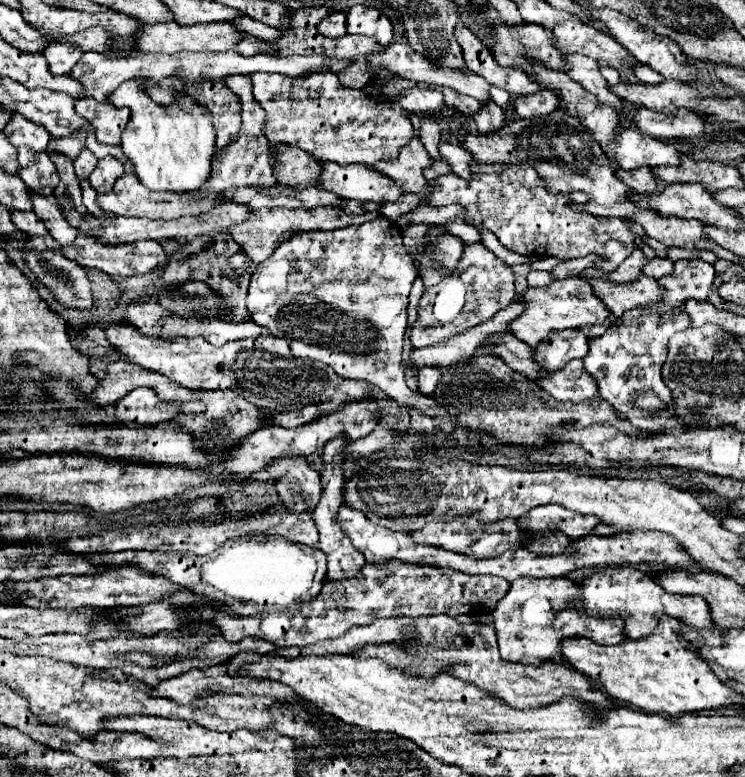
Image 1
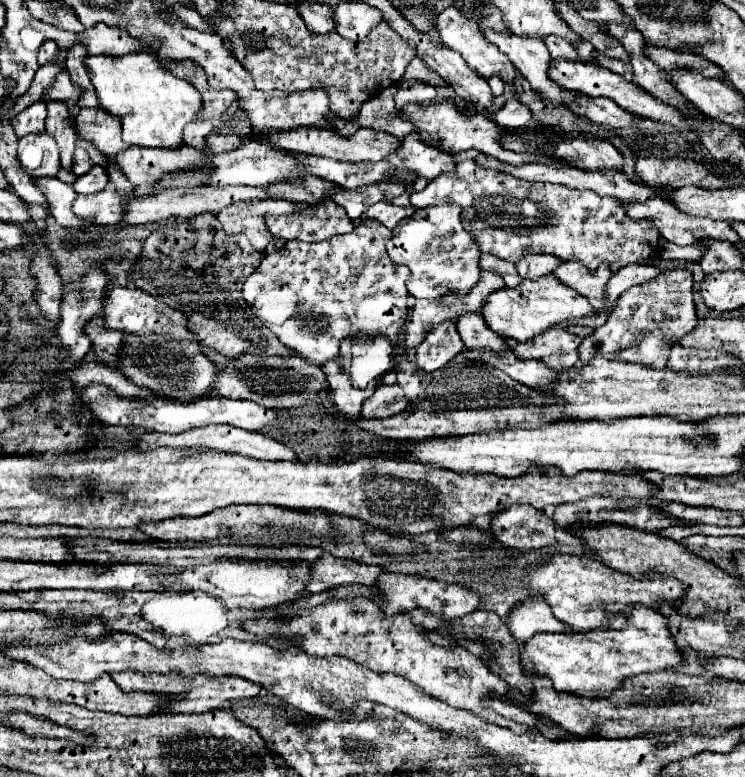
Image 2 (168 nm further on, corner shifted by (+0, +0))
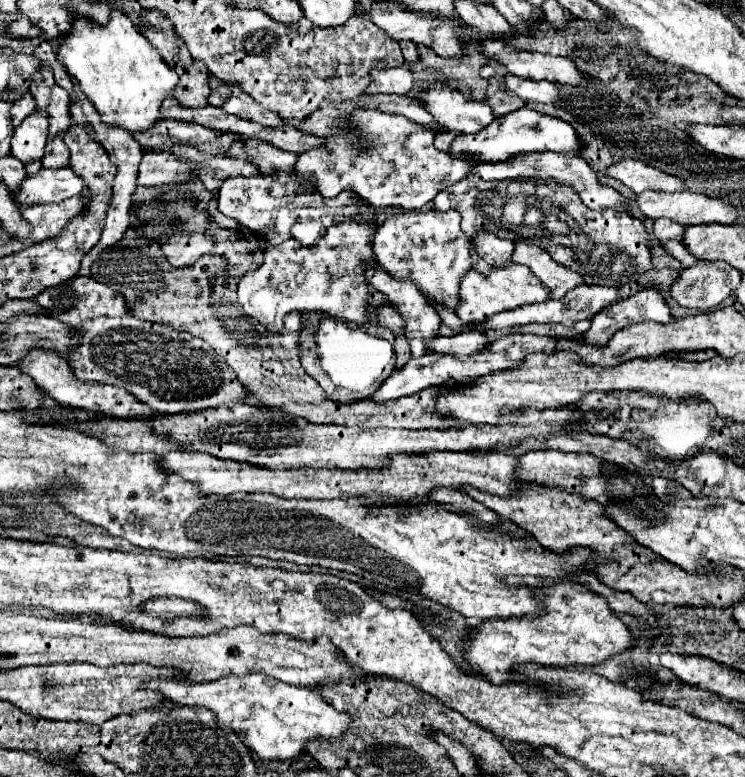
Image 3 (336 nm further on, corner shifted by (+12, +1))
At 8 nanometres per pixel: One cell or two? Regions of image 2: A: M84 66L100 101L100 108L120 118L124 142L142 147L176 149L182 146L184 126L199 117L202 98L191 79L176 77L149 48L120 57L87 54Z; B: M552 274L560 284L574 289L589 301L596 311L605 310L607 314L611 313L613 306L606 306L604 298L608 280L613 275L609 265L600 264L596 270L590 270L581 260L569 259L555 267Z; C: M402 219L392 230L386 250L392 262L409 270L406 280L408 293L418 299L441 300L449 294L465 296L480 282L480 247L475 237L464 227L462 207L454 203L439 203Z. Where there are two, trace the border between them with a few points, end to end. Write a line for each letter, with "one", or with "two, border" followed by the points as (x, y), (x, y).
A: one
B: one
C: one

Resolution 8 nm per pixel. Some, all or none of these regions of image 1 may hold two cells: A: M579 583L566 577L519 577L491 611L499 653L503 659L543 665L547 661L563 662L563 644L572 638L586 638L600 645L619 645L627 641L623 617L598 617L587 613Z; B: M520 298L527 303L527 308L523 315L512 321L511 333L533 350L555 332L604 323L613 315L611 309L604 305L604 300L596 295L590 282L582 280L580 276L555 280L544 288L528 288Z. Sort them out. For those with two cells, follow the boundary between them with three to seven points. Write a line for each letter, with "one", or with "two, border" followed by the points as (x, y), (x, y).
A: one
B: one

